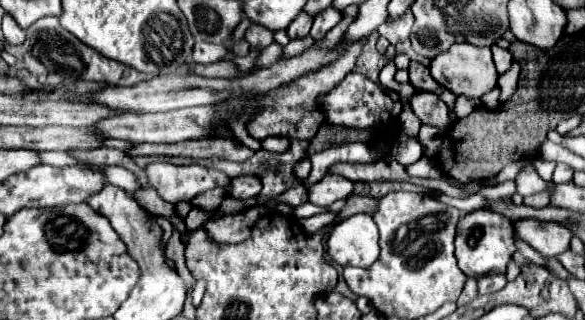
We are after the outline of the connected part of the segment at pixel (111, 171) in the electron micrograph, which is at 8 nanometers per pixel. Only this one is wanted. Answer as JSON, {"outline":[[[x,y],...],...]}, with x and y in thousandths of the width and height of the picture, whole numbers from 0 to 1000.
{"outline":[[[156,519],[156,525],[173,525],[179,531],[179,550],[186,556],[186,575],[197,575],[203,588],[210,588],[217,606],[231,606],[234,594],[241,594],[234,550],[224,531],[214,531],[207,519]]]}

